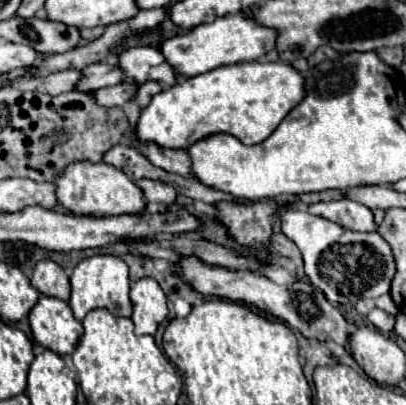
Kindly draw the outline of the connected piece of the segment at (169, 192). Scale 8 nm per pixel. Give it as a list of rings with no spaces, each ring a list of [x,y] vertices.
[[[137,179],[135,185],[139,185],[145,193],[145,199],[149,203],[165,203],[165,205],[173,205],[177,191],[173,187],[169,187],[163,181],[153,181],[153,179]]]

